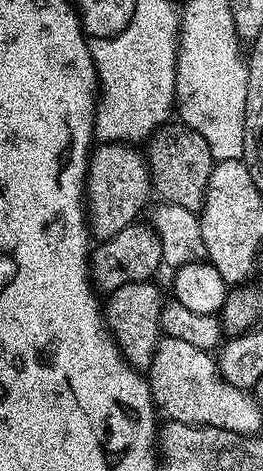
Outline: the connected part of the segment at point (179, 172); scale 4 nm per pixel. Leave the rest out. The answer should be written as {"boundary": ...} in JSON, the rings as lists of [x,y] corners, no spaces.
{"boundary":[[[180,121],[164,123],[147,140],[143,154],[149,165],[149,175],[153,178],[153,190],[165,203],[174,203],[184,209],[200,212],[205,200],[207,181],[213,172],[215,162],[211,149],[195,129]]]}

